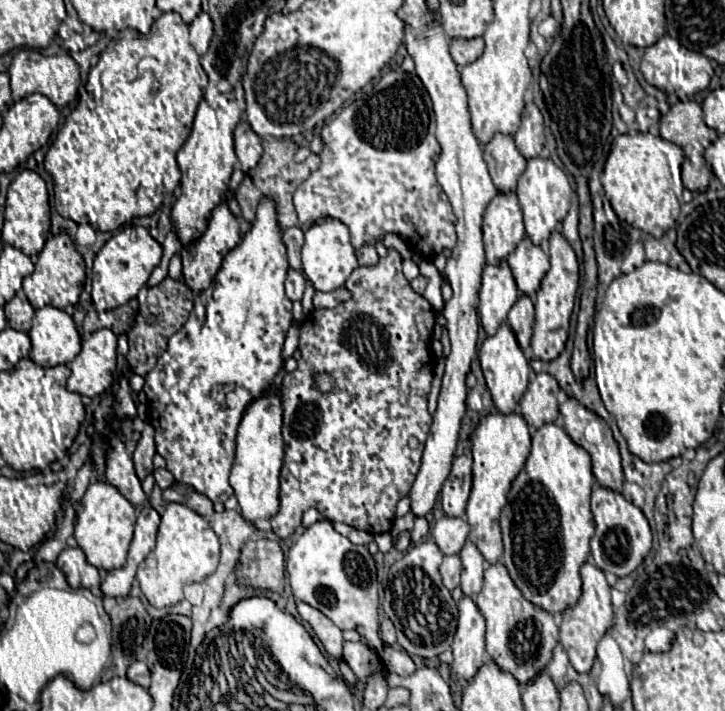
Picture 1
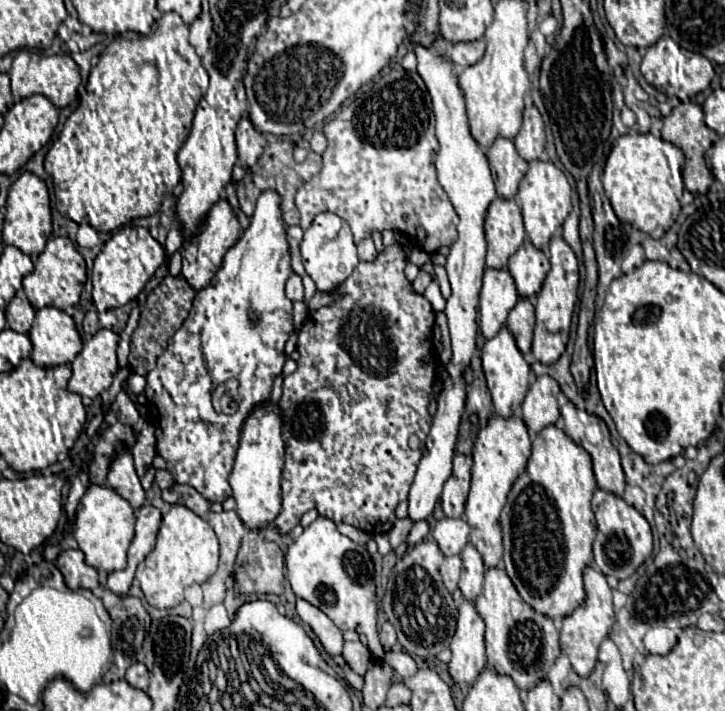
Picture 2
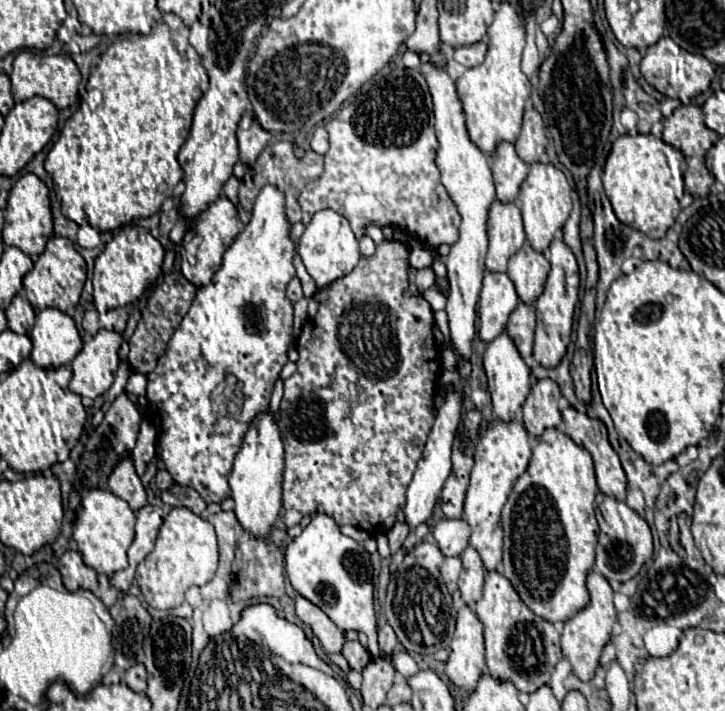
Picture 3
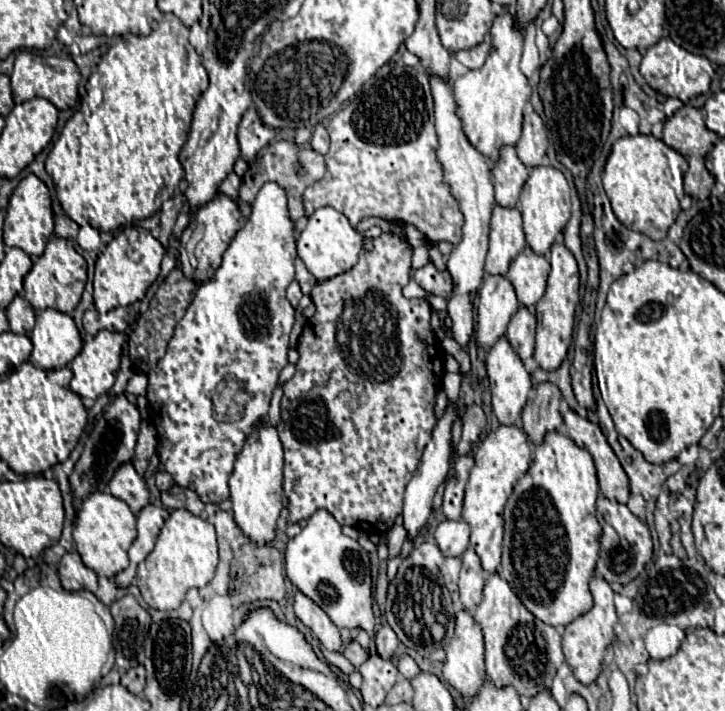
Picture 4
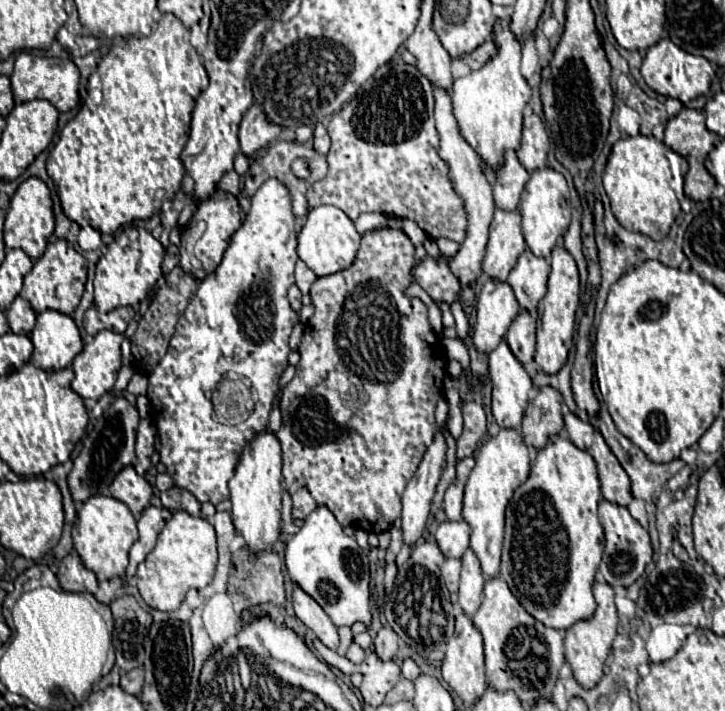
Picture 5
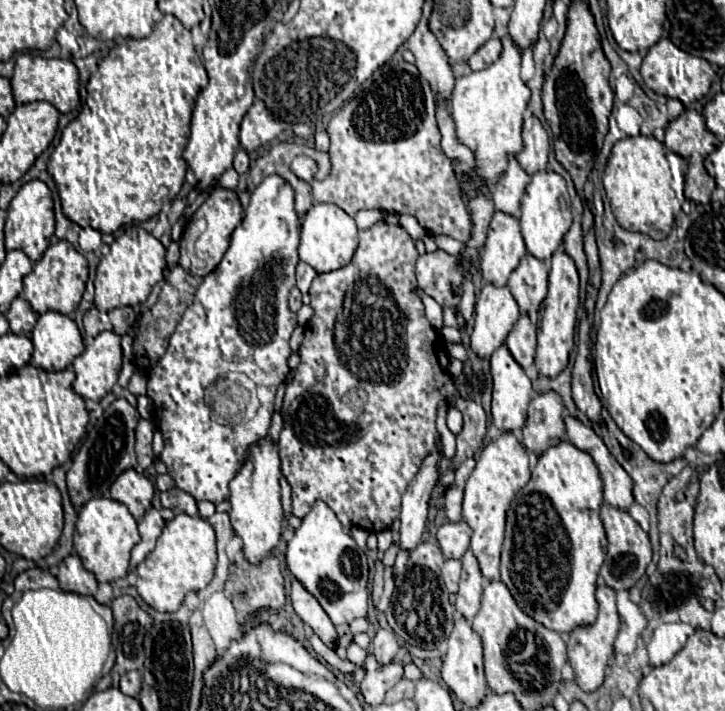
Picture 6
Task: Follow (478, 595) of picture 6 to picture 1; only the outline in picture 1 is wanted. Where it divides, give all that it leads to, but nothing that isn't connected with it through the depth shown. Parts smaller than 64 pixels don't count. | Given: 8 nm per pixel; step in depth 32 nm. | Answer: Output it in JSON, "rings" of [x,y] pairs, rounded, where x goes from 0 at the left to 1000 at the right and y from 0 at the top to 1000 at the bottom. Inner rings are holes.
{"rings":[[[643,759],[637,776],[634,776],[634,785],[637,785],[637,833],[643,838],[651,838],[657,841],[662,827],[665,827],[665,805],[668,805],[668,782],[662,779],[662,774],[648,762]]]}

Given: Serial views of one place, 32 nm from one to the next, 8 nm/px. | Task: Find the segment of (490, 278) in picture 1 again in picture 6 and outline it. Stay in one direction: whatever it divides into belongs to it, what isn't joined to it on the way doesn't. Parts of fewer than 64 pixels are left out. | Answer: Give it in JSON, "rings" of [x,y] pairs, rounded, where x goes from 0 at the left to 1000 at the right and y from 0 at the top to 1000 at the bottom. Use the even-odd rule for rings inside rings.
{"rings":[[[668,399],[657,422],[657,450],[648,470],[648,489],[665,504],[676,504],[676,498],[698,478],[714,444],[717,433],[701,402]]]}

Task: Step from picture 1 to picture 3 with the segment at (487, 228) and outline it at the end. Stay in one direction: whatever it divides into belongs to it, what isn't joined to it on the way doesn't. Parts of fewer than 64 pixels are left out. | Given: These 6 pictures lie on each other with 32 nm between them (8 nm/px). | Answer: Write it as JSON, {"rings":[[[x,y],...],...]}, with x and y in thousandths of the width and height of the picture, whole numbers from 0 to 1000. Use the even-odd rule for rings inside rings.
{"rings":[[[681,281],[673,301],[673,338],[670,377],[679,383],[698,383],[703,360],[709,360],[726,338],[720,301],[709,284]]]}

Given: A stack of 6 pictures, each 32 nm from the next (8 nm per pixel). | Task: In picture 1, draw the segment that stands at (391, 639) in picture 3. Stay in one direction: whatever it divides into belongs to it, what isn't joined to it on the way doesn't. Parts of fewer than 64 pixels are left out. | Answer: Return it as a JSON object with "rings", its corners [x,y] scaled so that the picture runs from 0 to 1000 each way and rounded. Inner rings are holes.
{"rings":[[[530,869],[527,878],[524,878],[524,897],[532,906],[543,906],[546,903],[546,883],[535,869]]]}

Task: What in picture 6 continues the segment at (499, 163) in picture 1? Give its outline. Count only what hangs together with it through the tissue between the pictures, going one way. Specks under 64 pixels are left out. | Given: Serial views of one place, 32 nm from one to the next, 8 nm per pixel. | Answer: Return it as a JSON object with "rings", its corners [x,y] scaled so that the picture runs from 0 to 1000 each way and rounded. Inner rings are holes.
{"rings":[[[703,219],[698,242],[679,262],[679,281],[681,281],[684,295],[692,295],[698,301],[714,301],[717,298],[717,278],[723,273],[728,253],[731,253],[731,248],[714,231],[712,219]]]}

